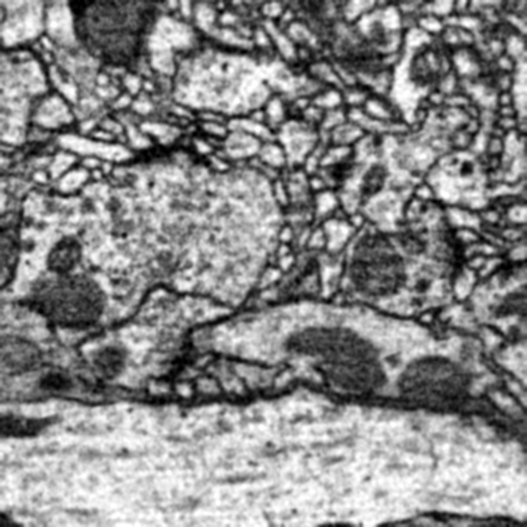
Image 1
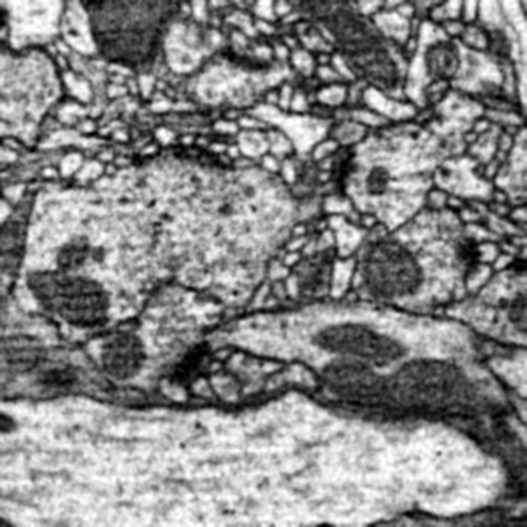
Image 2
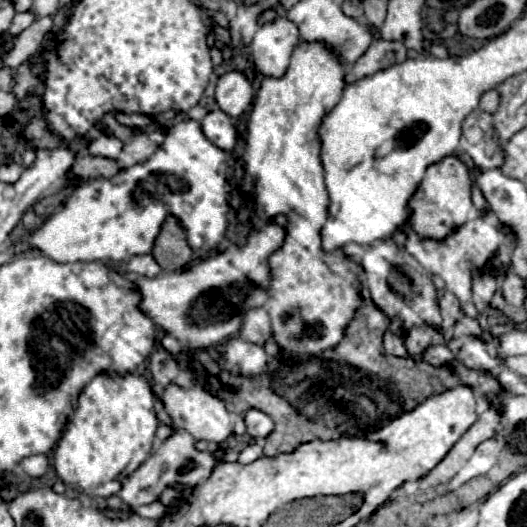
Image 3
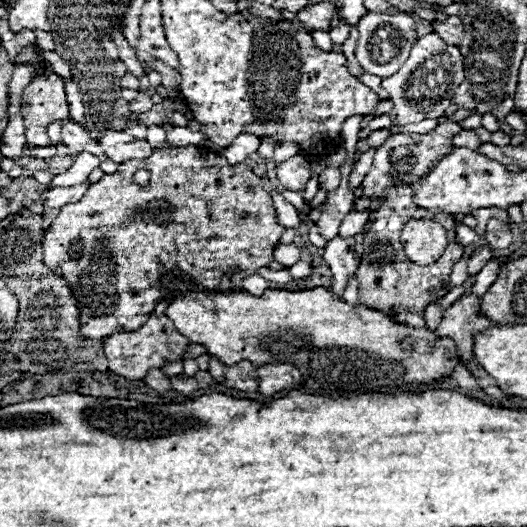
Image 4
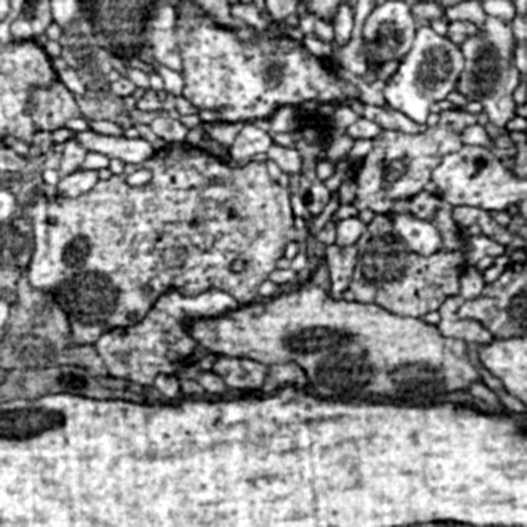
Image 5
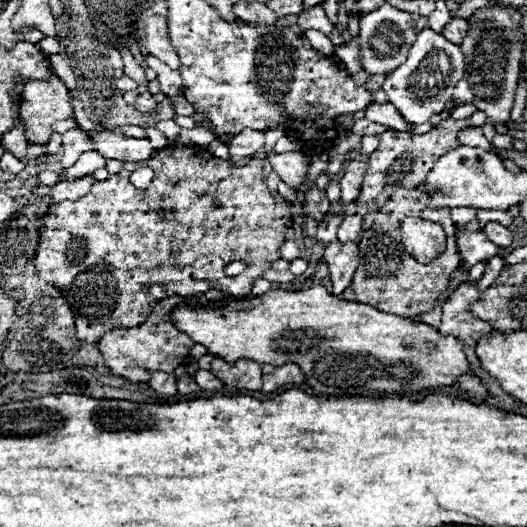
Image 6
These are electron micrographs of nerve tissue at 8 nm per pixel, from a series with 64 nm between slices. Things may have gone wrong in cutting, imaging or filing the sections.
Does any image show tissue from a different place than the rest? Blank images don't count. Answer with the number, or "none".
3

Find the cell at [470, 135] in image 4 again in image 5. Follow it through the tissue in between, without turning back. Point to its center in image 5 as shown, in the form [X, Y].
[476, 136]

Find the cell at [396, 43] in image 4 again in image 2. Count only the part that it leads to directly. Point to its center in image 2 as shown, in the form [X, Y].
[396, 23]

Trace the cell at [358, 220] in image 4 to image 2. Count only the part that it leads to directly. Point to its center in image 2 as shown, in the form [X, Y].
[349, 237]

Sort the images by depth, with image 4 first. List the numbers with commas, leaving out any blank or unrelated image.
4, 6, 5, 1, 2

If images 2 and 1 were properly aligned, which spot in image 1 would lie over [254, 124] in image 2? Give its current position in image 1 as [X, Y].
[243, 127]

